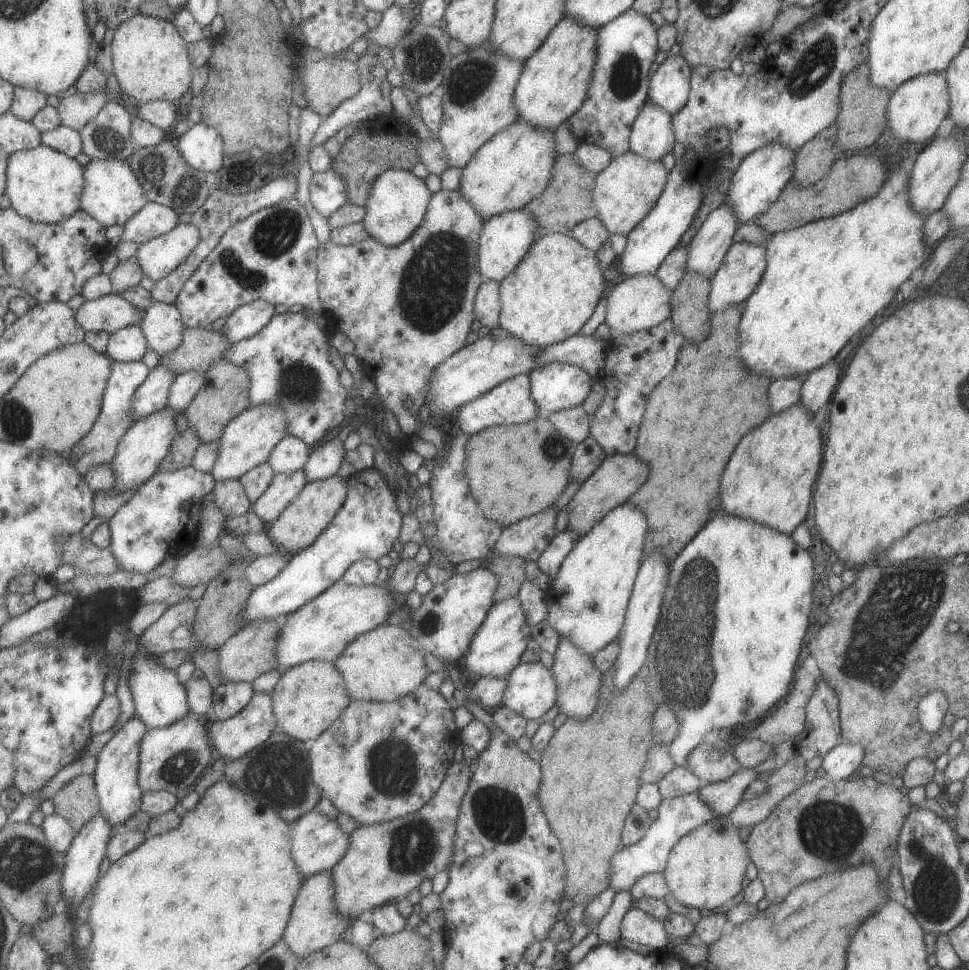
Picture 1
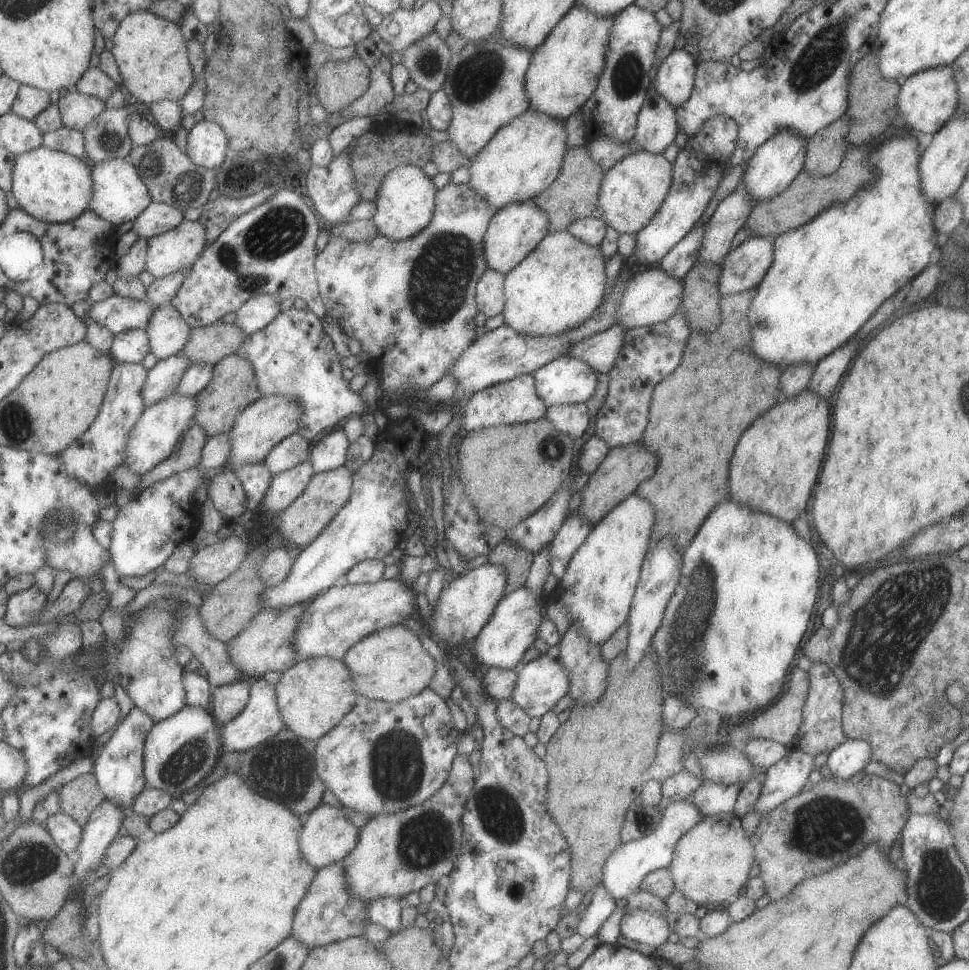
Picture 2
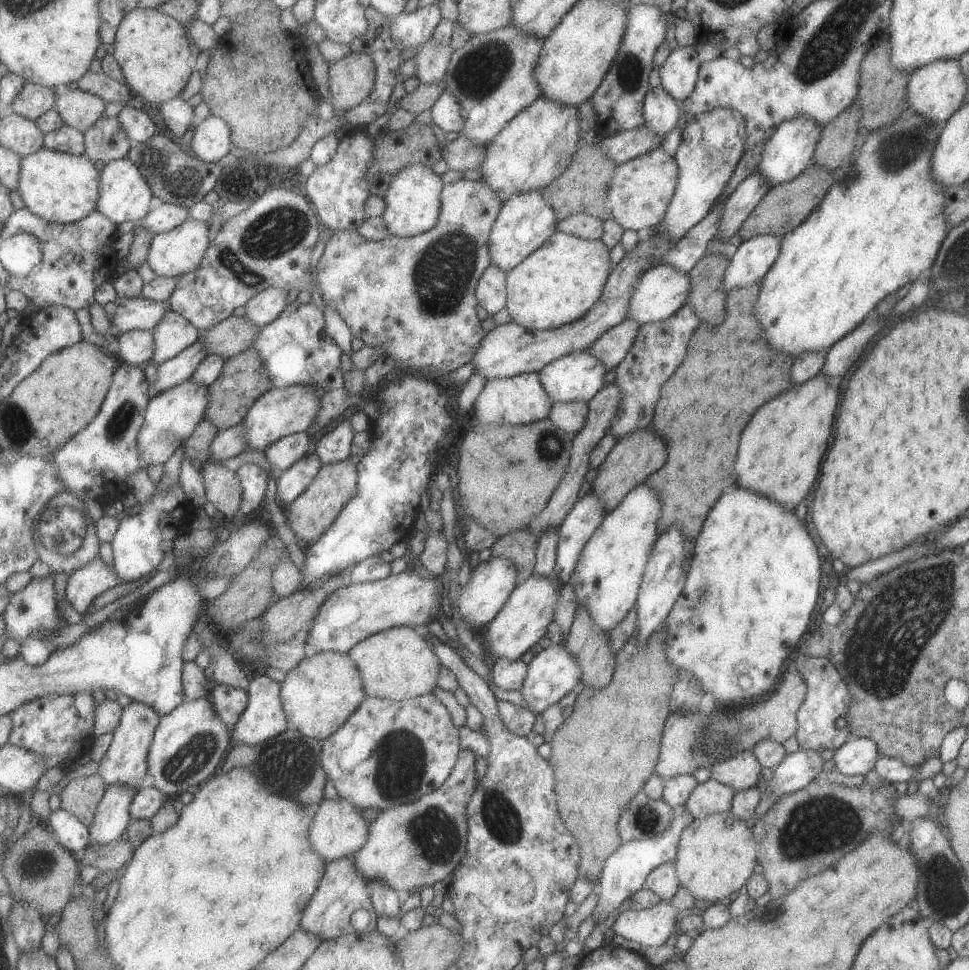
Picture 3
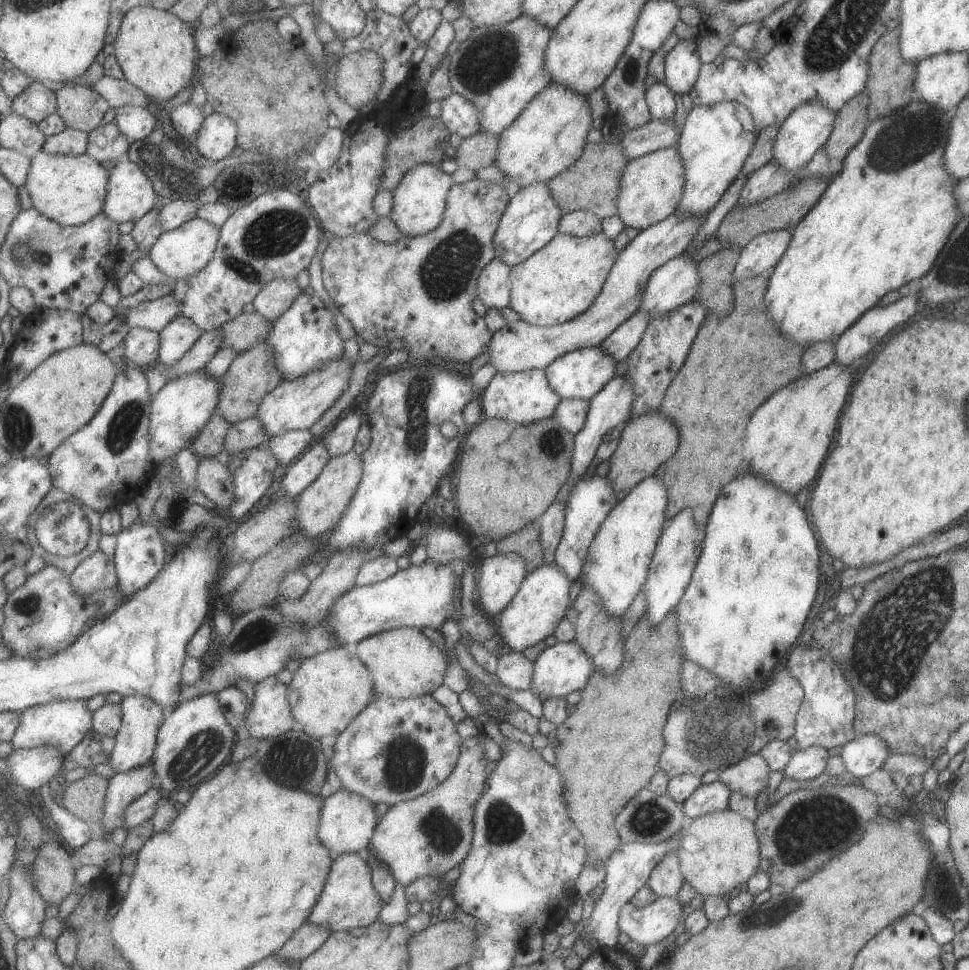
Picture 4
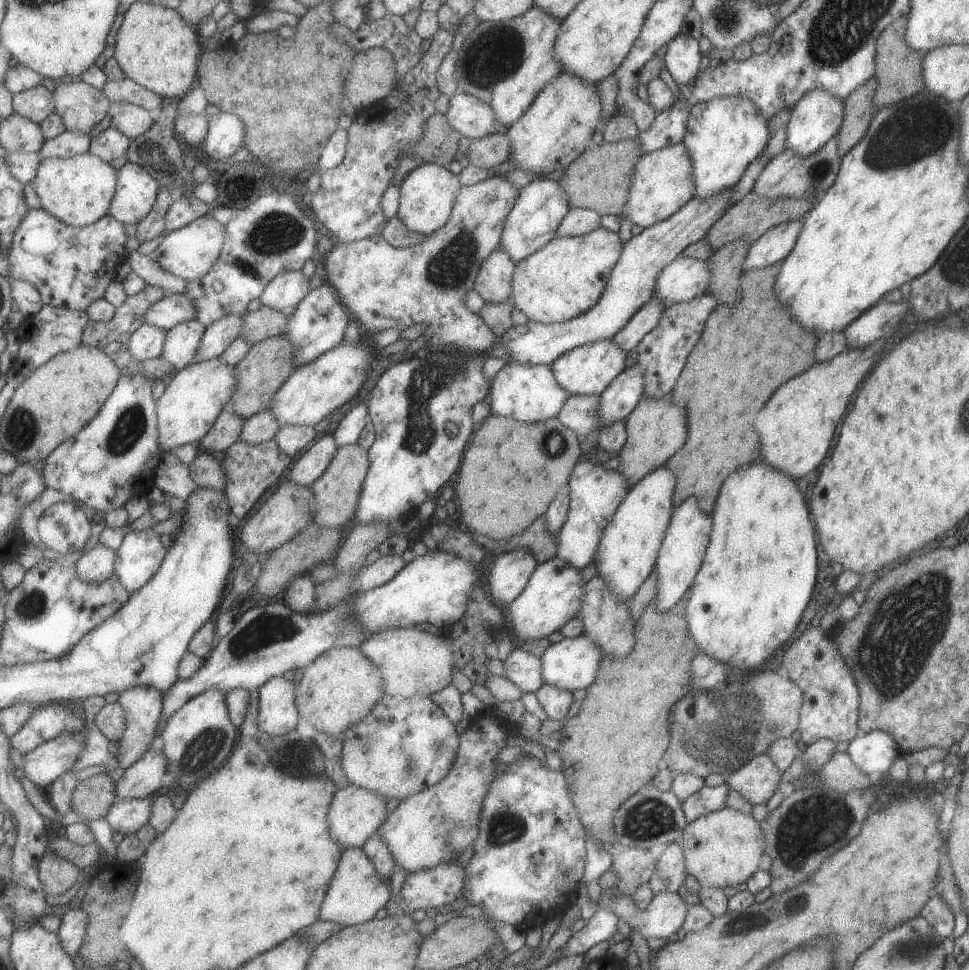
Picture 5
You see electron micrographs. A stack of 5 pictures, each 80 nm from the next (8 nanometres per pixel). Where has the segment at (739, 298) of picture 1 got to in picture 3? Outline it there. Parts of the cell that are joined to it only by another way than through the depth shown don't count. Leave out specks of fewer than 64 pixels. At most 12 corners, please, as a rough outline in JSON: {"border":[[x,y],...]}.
{"border":[[780,238],[741,241],[723,273],[726,292],[761,281]]}

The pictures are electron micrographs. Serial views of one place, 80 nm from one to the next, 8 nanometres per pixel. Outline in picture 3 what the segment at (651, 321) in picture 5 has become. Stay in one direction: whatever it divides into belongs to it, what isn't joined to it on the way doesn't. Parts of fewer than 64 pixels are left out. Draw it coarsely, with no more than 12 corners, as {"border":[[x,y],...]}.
{"border":[[623,319],[586,351],[606,370],[616,368],[640,326]]}

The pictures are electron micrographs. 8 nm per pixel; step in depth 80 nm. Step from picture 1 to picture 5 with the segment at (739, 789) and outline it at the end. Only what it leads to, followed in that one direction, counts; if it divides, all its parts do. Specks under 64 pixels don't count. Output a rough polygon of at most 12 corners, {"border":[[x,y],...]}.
{"border":[[703,785],[682,802],[686,822],[725,807],[728,790]]}

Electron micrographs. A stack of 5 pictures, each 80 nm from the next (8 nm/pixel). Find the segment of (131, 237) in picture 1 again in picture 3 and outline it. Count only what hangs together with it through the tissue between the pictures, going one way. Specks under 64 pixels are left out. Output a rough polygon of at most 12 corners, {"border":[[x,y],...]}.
{"border":[[156,202],[141,220],[155,234],[189,219],[189,207]]}

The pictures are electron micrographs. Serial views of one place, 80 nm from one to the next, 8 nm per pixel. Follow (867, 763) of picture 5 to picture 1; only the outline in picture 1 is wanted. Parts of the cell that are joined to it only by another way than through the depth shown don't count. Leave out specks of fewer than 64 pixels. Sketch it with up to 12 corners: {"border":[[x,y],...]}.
{"border":[[843,742],[822,756],[833,780],[862,770],[864,748]]}

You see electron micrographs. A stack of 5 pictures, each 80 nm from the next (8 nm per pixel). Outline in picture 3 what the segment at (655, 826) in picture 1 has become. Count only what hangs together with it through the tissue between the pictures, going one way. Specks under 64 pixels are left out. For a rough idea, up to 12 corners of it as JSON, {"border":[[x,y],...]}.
{"border":[[675,808],[654,837],[622,842],[603,863],[592,918],[598,924],[661,863],[673,861],[693,820]]}

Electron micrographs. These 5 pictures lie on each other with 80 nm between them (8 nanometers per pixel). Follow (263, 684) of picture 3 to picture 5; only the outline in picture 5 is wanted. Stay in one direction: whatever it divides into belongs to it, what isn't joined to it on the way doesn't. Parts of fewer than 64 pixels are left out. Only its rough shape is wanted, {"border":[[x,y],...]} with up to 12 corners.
{"border":[[271,678],[260,689],[261,734],[298,729],[295,684]]}

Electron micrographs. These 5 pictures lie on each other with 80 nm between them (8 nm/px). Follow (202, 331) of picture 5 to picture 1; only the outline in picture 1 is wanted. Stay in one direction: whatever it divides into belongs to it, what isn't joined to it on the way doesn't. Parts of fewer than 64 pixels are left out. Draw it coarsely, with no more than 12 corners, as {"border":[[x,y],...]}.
{"border":[[156,303],[142,324],[159,358],[177,350],[187,330],[175,303]]}

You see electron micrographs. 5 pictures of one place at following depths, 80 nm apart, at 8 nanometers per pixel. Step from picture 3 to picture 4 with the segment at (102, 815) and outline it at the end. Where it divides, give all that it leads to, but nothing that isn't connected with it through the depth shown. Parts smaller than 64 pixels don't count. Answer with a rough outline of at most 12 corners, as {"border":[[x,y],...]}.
{"border":[[153,761],[110,779],[105,832],[126,828],[127,808],[153,788]]}

